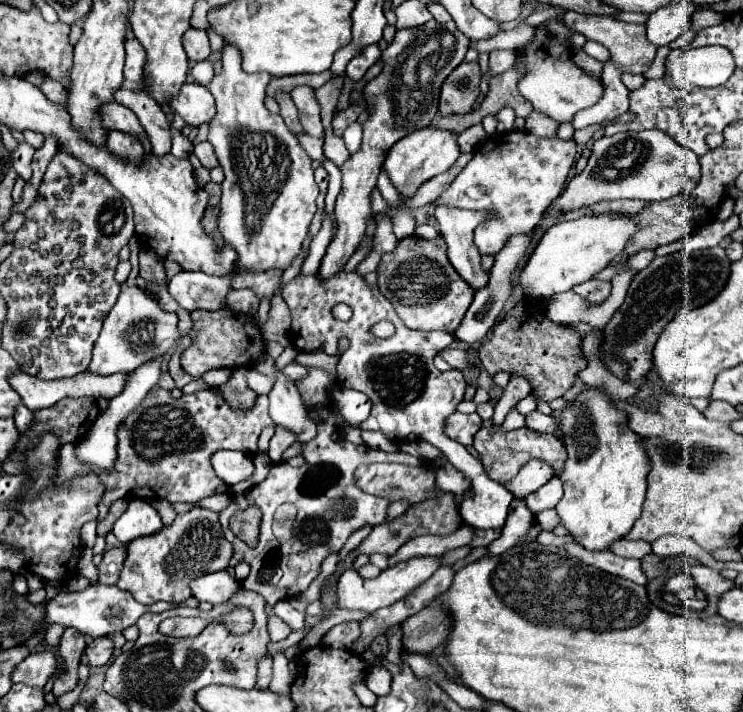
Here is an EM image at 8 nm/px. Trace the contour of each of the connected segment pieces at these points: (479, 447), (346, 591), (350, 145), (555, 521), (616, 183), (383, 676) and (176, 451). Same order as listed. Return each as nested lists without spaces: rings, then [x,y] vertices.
[[[488,424],[476,432],[472,446],[478,452],[486,474],[498,484],[506,484],[508,480],[512,480],[522,470],[522,466],[528,464],[530,460],[544,460],[546,464],[552,466],[554,476],[558,476],[564,470],[564,464],[568,458],[566,448],[560,440],[556,440],[554,436],[548,436],[548,434],[528,430],[528,428],[518,428],[518,430],[506,432],[502,426]]]
[[[416,556],[404,562],[394,564],[392,568],[386,568],[384,572],[380,572],[380,576],[372,578],[372,580],[364,580],[358,576],[356,570],[348,568],[340,580],[338,580],[338,606],[340,608],[348,608],[348,610],[364,610],[364,612],[376,612],[378,608],[390,606],[398,600],[402,600],[404,596],[408,596],[410,592],[414,592],[422,582],[426,582],[436,570],[440,568],[440,558],[438,556]]]
[[[354,122],[344,131],[342,138],[350,154],[355,153],[362,144],[362,125]]]
[[[556,510],[536,512],[536,514],[534,514],[534,520],[536,520],[536,524],[540,524],[544,530],[552,530],[554,526],[560,524],[560,518],[556,516]]]
[[[660,130],[618,132],[594,142],[588,166],[576,174],[562,194],[552,202],[552,212],[562,214],[576,208],[586,208],[602,200],[634,198],[644,202],[668,200],[678,194],[690,194],[700,180],[700,162],[694,152],[672,140]]]
[[[372,666],[368,672],[368,680],[366,686],[376,694],[376,696],[384,696],[390,692],[390,682],[392,682],[392,674],[382,668],[382,666]]]
[[[152,388],[148,400],[144,400],[144,404],[140,404],[140,408],[126,420],[124,428],[120,428],[116,472],[112,472],[112,476],[106,476],[99,468],[80,464],[76,460],[74,442],[60,450],[56,476],[48,488],[68,488],[78,473],[87,474],[91,469],[95,471],[104,484],[104,494],[98,500],[98,522],[106,518],[110,504],[118,498],[198,502],[206,496],[214,496],[218,488],[226,486],[224,480],[214,474],[210,466],[210,454],[218,448],[256,454],[258,436],[268,424],[272,424],[268,414],[268,396],[258,396],[250,410],[234,410],[218,392],[212,390],[200,390],[172,398],[170,392]]]

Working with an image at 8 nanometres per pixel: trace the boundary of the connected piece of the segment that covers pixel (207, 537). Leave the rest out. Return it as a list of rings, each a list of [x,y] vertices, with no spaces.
[[[196,506],[178,514],[174,522],[170,526],[162,526],[160,532],[132,540],[116,586],[128,590],[140,604],[154,604],[158,600],[184,602],[192,598],[190,582],[204,574],[224,570],[230,556],[232,544],[222,534],[218,512]]]

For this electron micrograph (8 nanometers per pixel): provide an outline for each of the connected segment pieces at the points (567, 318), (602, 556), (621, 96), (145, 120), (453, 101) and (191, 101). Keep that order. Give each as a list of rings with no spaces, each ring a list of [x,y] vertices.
[[[622,272],[612,278],[612,294],[608,300],[602,304],[590,304],[588,300],[580,298],[576,292],[564,292],[552,296],[544,304],[544,312],[548,314],[550,320],[560,322],[560,324],[574,324],[574,322],[584,322],[590,324],[592,328],[604,328],[604,324],[612,318],[616,308],[624,302],[628,284],[636,272]]]
[[[568,542],[564,548],[570,556],[580,558],[584,564],[590,564],[598,570],[608,572],[608,574],[632,580],[640,586],[648,584],[648,578],[644,576],[642,568],[640,568],[640,560],[624,558],[624,556],[618,556],[618,554],[612,554],[612,552],[588,552],[588,550],[580,548],[580,544],[572,544],[572,542]]]
[[[610,58],[604,68],[602,68],[602,84],[604,84],[604,96],[598,104],[580,110],[574,120],[572,126],[578,128],[586,128],[590,124],[598,124],[602,120],[610,120],[616,118],[620,114],[624,114],[628,110],[628,88],[622,84],[622,70],[618,68],[618,64]]]
[[[118,88],[114,92],[114,96],[116,96],[114,98],[116,102],[124,104],[138,116],[138,120],[152,144],[152,154],[162,156],[164,152],[170,152],[172,134],[170,134],[168,118],[162,112],[162,108],[156,104],[156,100],[152,100],[152,96],[148,96],[148,92],[140,90],[140,88],[132,88],[132,90]]]
[[[470,62],[452,70],[440,90],[440,112],[442,114],[466,114],[472,112],[476,96],[480,94],[480,64]]]
[[[184,84],[178,98],[170,98],[168,104],[178,116],[182,116],[186,124],[192,126],[200,126],[202,122],[212,120],[216,112],[214,96],[202,84]]]

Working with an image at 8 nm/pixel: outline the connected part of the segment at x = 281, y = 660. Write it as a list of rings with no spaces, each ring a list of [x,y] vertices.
[[[282,654],[274,656],[274,678],[272,678],[272,692],[278,692],[282,696],[290,696],[290,686],[292,686],[292,676],[288,672],[288,660]]]

